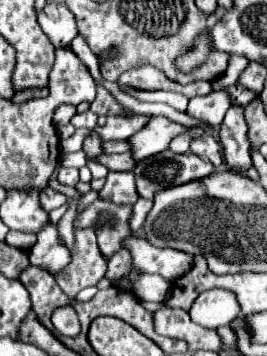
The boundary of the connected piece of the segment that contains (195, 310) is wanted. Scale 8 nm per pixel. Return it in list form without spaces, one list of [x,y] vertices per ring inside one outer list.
[[[226,289],[200,293],[190,309],[190,319],[208,329],[230,325],[236,317],[240,317],[240,305],[236,305],[236,297]]]

